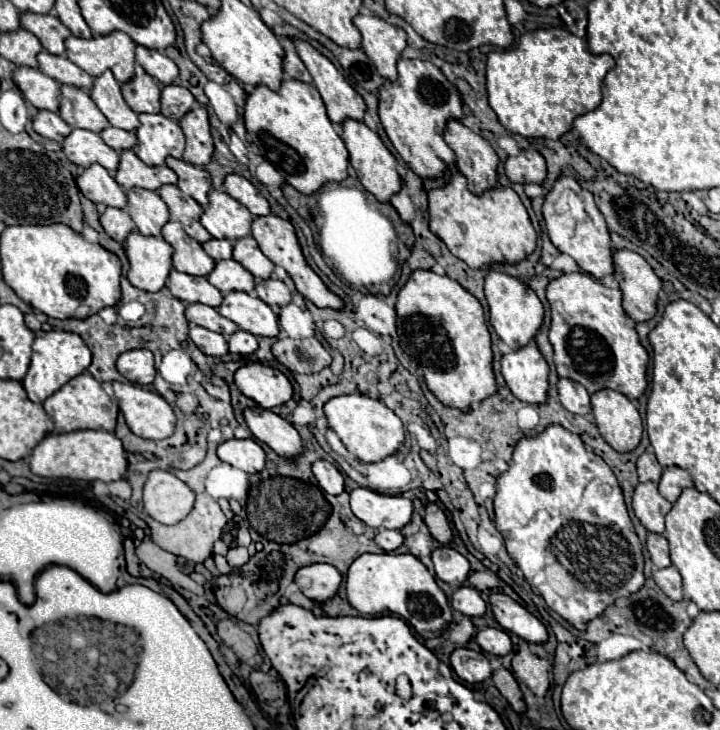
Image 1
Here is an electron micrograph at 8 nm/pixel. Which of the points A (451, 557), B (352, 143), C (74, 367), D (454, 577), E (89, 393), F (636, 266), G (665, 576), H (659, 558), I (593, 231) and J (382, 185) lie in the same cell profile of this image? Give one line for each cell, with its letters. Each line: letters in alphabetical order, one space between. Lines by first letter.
A D
B J
C
E
F
G
H
I

